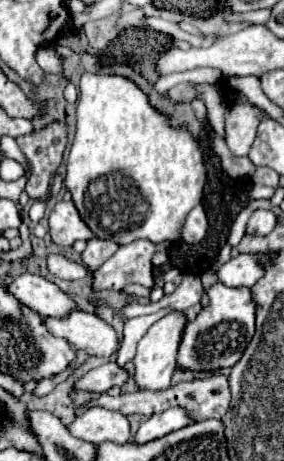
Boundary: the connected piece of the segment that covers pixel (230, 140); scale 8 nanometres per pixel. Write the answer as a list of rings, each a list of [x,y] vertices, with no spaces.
[[[240,103],[226,111],[226,125],[224,125],[224,137],[228,149],[242,157],[250,151],[250,145],[256,137],[256,127],[260,119],[264,117],[264,111],[252,103]]]

